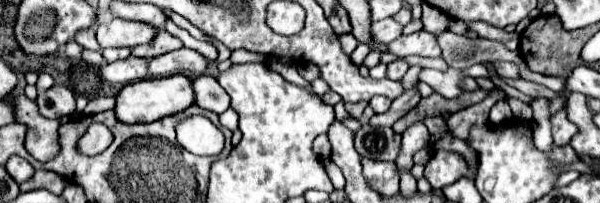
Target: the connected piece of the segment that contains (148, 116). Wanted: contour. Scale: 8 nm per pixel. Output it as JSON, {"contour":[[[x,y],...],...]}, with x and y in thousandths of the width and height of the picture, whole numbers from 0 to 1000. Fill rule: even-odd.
{"contour":[[[290,365],[280,384],[250,384],[250,394],[230,394],[223,414],[210,414],[193,473],[190,552],[197,591],[207,611],[240,611],[273,581],[277,562],[297,562],[320,512],[323,512],[323,443],[317,394],[303,365]]]}

